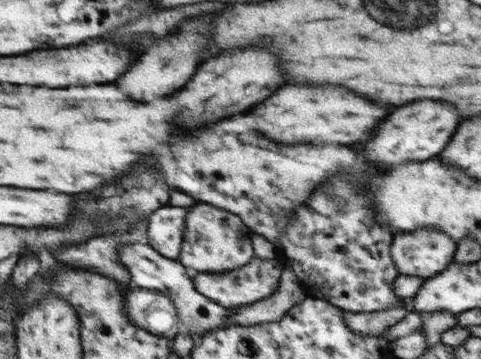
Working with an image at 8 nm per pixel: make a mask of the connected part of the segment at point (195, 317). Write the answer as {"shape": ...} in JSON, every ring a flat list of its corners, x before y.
{"shape":[[142,243,119,245,117,257,119,257,121,265,125,265,129,271,129,275,131,275,129,279,134,287,161,291,171,298,177,319,179,323,183,324,186,332,201,336,207,331,231,325,231,310,233,308,221,307,214,300,207,299,207,296,200,293,186,274,187,269,178,260,167,259,166,256,159,255,159,252,149,245]]}

